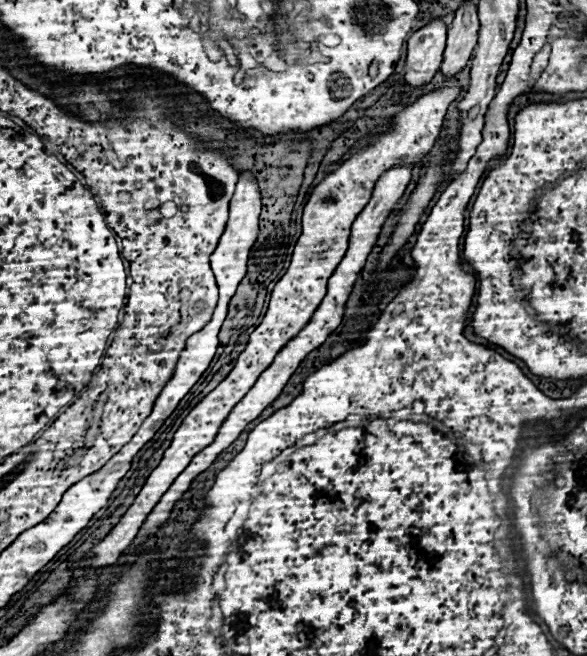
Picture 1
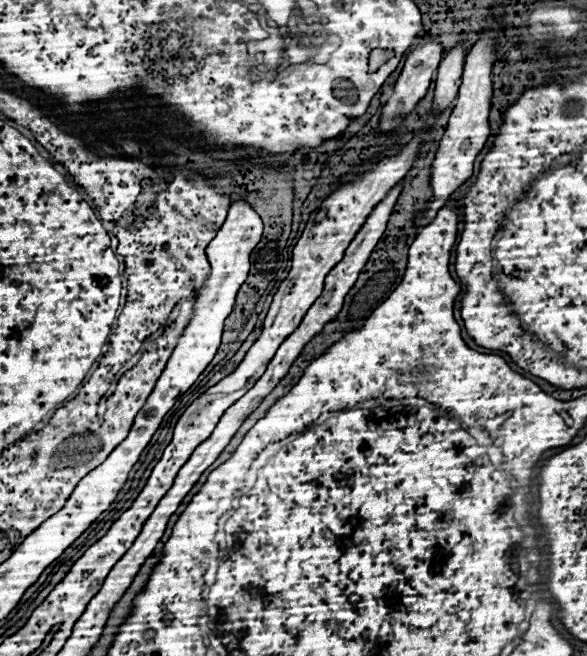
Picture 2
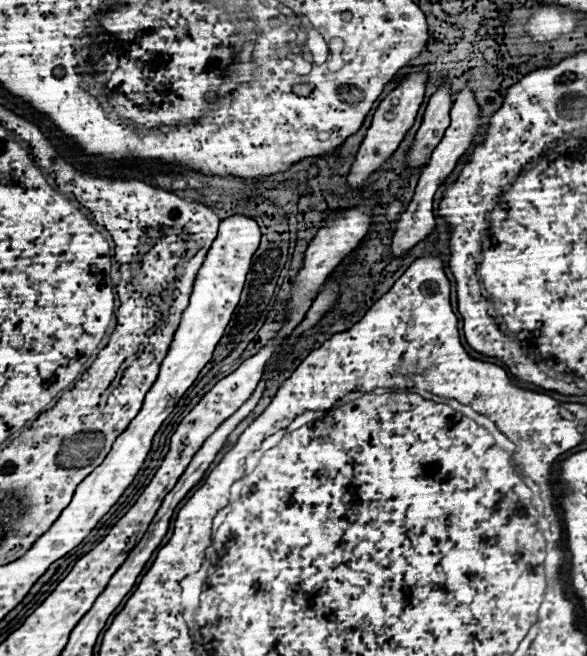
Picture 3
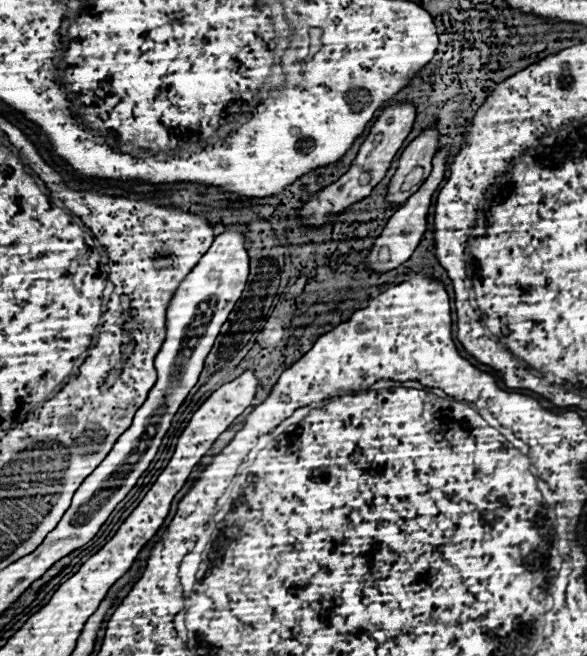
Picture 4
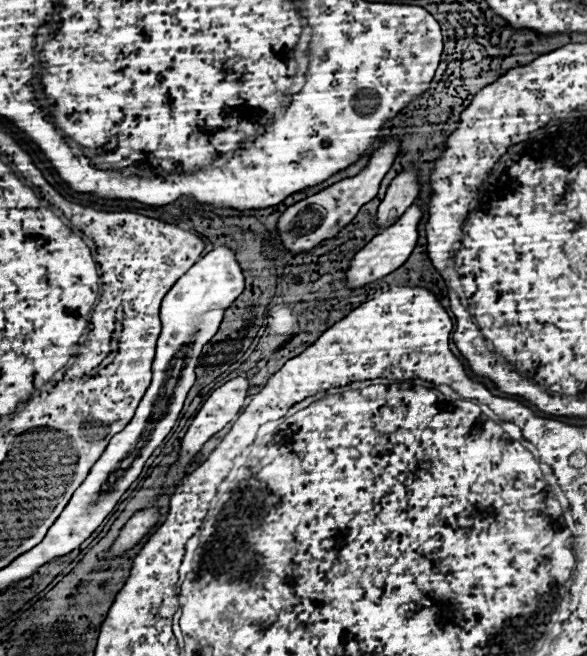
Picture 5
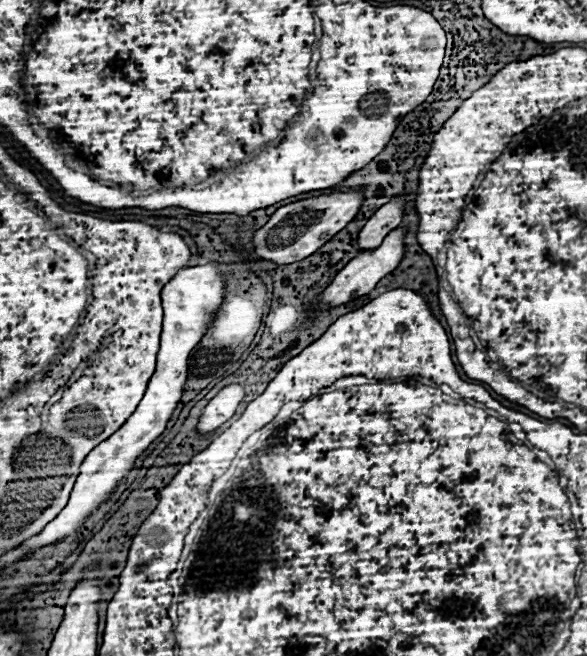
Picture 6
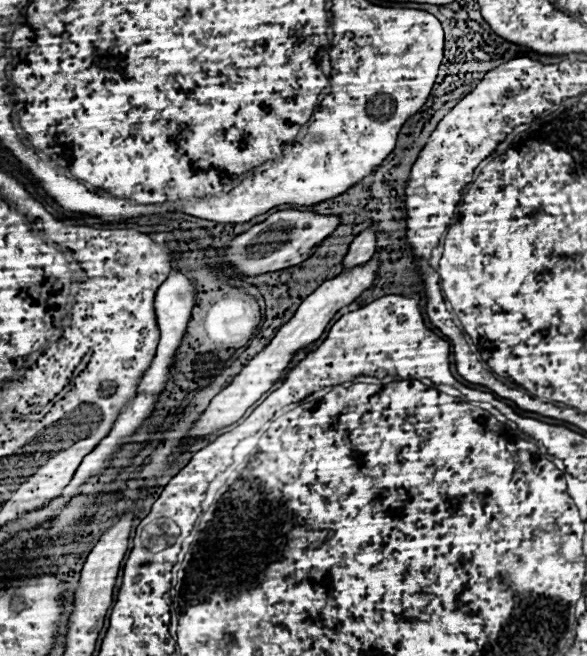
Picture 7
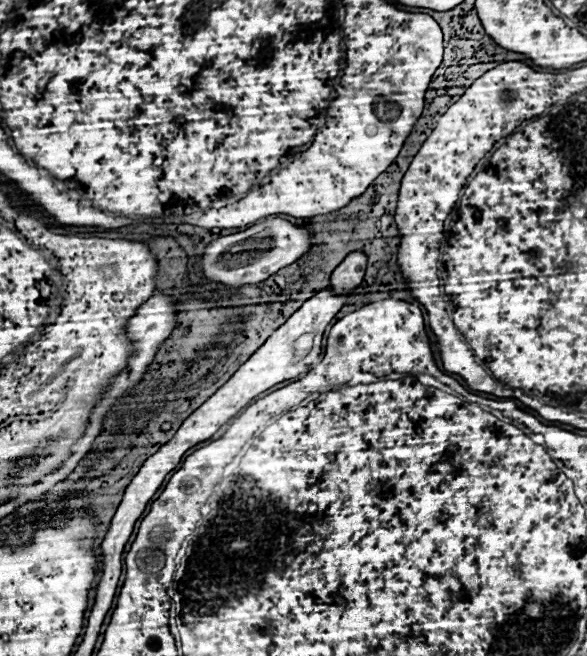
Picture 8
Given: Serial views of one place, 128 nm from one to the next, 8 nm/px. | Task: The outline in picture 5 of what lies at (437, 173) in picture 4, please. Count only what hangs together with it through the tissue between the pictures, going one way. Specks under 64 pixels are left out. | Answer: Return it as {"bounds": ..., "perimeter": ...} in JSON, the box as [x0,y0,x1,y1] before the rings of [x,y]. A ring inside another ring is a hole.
{"bounds":[348,202,422,288],"perimeter":[[[416,202],[414,206],[410,206],[398,222],[394,222],[392,226],[388,226],[386,230],[382,230],[378,236],[374,236],[356,256],[354,260],[350,262],[350,270],[348,270],[348,286],[356,288],[356,286],[364,286],[364,284],[370,284],[378,278],[384,278],[388,276],[390,272],[394,272],[396,268],[400,268],[408,256],[412,254],[412,250],[416,248],[416,242],[418,242],[418,222],[422,218],[422,208],[420,204]]]}

